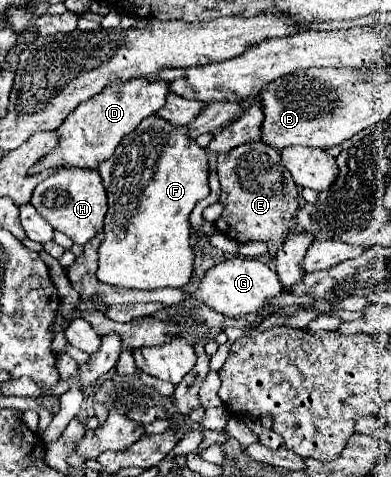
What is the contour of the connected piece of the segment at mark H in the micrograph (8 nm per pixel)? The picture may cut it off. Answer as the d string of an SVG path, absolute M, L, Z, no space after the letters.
M64 168L54 172L34 188L30 204L54 226L54 230L64 232L74 244L82 246L102 232L102 220L108 208L100 174L86 168Z

